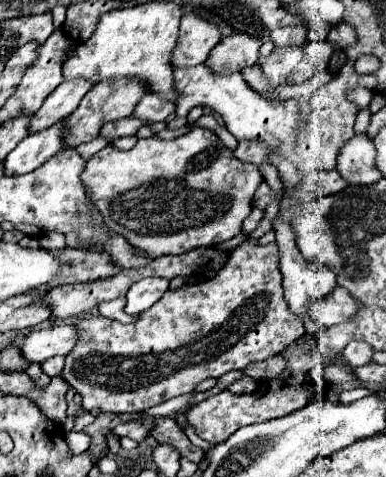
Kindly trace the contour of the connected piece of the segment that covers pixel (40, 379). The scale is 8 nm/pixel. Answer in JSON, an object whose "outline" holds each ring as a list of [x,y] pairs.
{"outline":[[[31,363],[29,369],[27,369],[27,375],[31,375],[31,379],[33,379],[37,385],[47,385],[47,383],[49,383],[49,375],[43,373],[43,369],[41,369],[39,363]]]}

